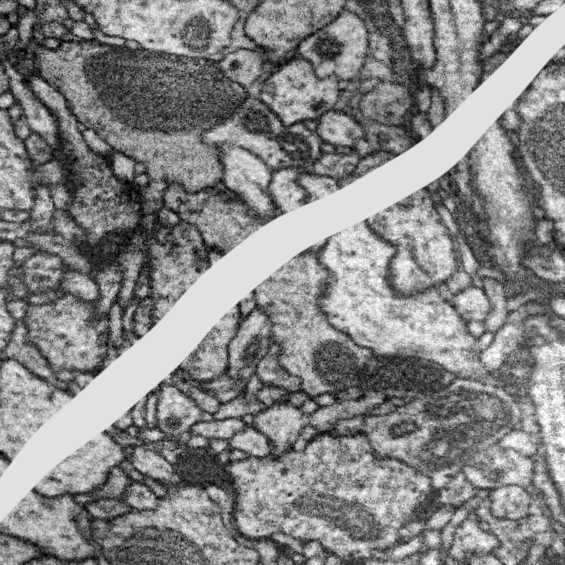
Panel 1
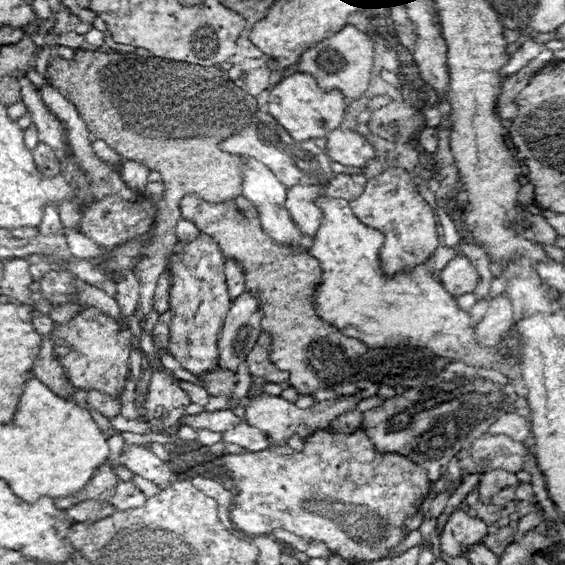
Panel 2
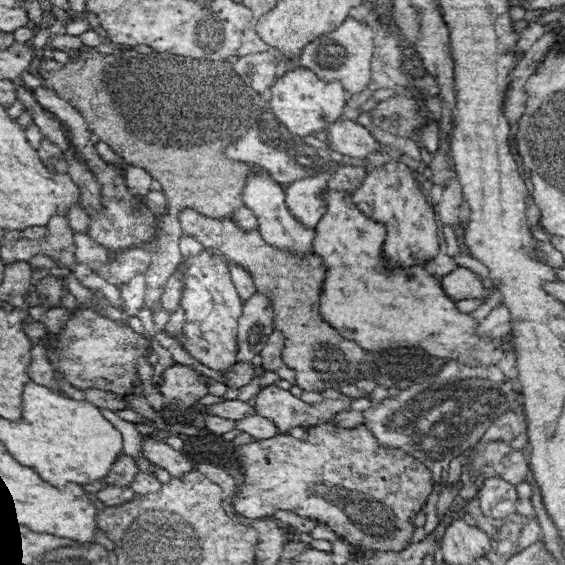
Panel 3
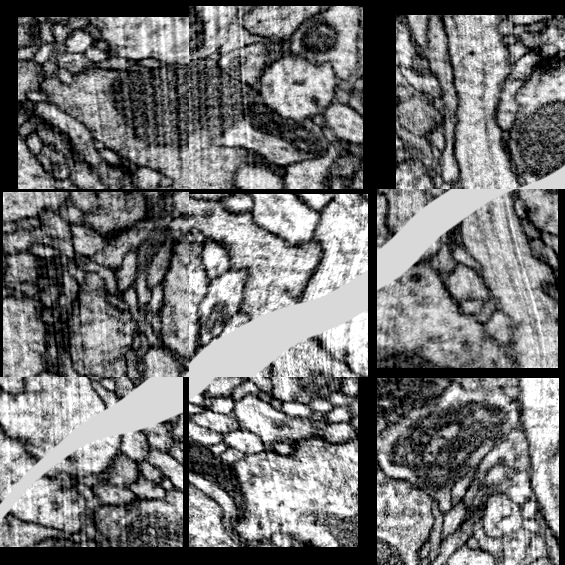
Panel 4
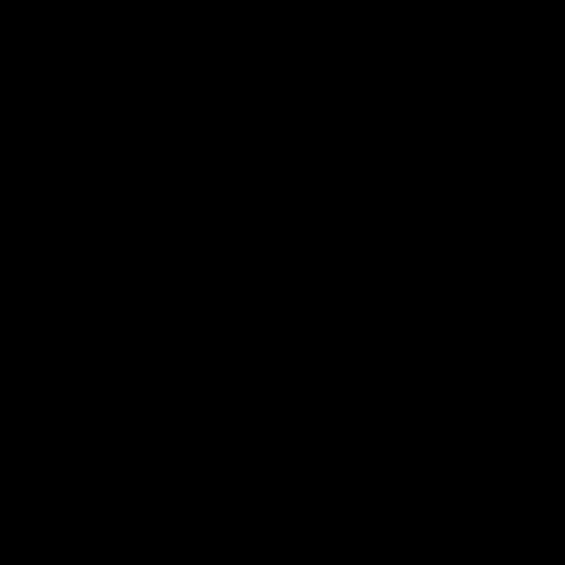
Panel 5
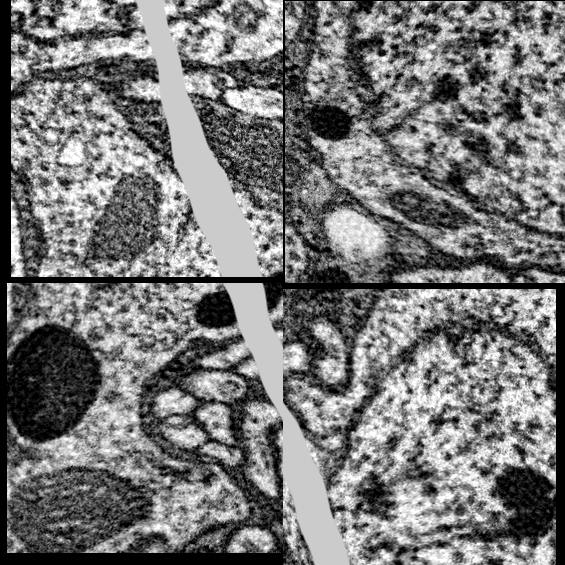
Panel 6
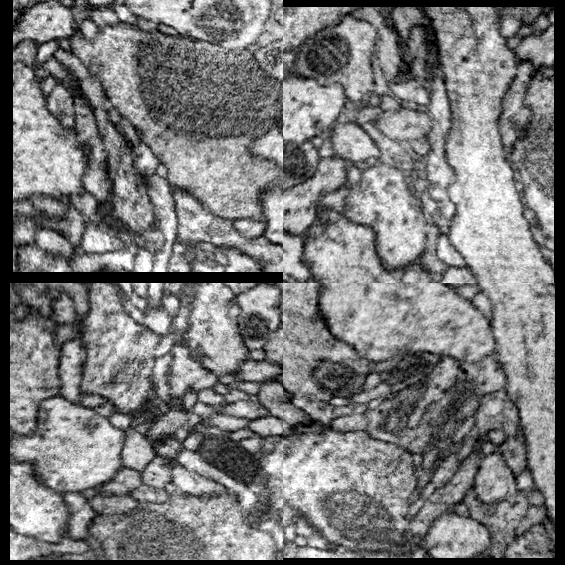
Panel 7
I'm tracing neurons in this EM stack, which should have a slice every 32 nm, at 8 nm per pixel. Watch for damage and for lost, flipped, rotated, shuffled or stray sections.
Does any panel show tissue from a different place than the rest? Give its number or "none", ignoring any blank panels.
6

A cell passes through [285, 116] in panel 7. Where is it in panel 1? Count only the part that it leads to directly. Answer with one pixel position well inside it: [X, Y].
[291, 91]

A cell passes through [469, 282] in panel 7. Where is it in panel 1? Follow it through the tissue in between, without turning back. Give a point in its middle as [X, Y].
[473, 304]

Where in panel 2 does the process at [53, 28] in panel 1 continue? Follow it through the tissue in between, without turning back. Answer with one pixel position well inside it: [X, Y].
[71, 40]

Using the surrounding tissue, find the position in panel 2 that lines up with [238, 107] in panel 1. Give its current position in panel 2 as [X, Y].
[248, 117]

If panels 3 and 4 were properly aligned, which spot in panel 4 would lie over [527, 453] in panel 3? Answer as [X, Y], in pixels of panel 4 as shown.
[528, 472]

